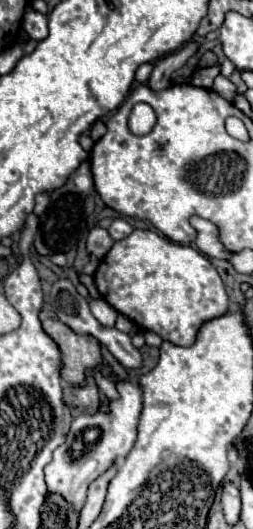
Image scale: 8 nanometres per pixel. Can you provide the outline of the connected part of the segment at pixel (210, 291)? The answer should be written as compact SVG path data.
M133 231L127 239L121 239L113 249L101 259L101 265L95 273L95 283L101 297L115 307L125 317L133 319L143 329L155 331L165 341L175 345L193 345L203 323L217 319L229 311L229 299L223 287L223 281L209 259L189 245L171 243L165 237L159 237L153 231Z

